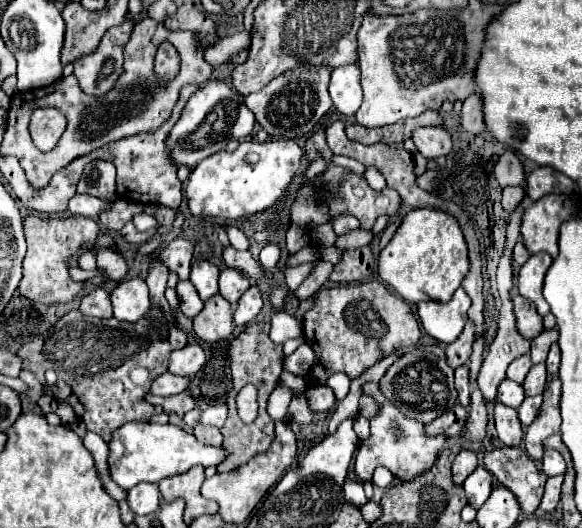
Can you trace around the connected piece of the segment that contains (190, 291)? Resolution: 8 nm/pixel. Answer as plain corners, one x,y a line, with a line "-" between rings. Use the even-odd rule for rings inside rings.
184,280
184,282
178,282
176,286
176,292
178,292
178,298
180,298
180,310
188,316
188,318
194,318
196,314
202,312
202,306
204,302
200,300
194,284
190,280

